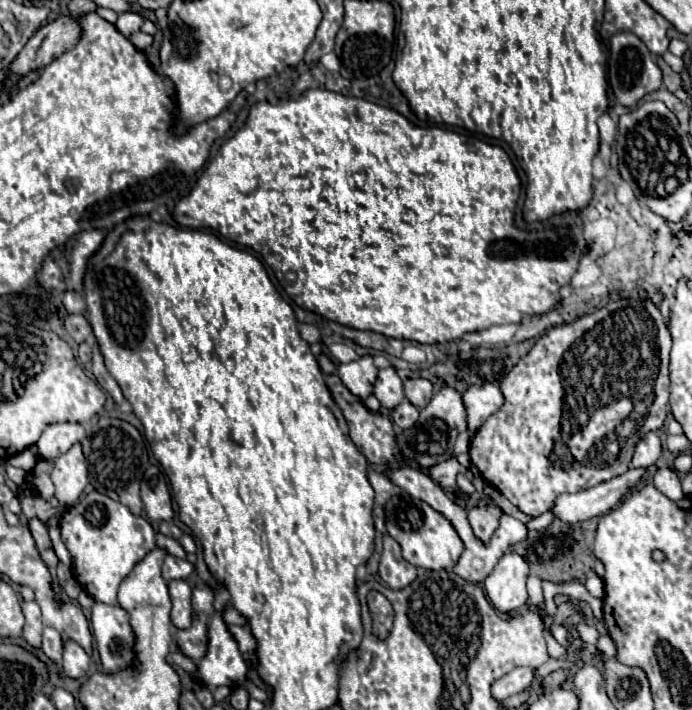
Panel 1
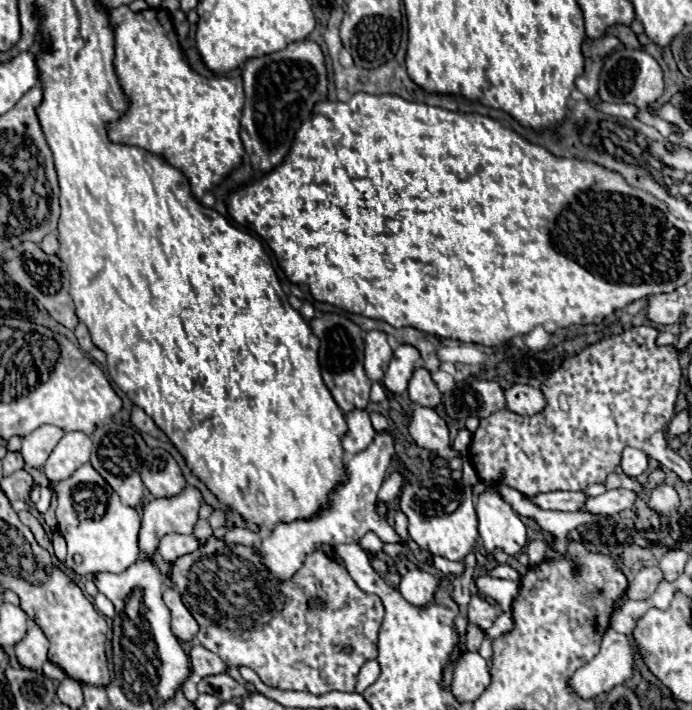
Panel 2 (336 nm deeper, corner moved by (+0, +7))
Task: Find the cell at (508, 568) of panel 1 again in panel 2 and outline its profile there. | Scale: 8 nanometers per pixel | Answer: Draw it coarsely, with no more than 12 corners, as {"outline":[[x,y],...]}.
{"outline":[[500,483],[478,495],[478,531],[486,551],[518,555],[526,527],[500,497]]}

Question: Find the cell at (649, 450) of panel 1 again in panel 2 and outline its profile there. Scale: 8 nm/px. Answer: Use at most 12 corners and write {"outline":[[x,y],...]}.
{"outline":[[626,447],[622,471],[640,477],[648,469],[644,451]]}

